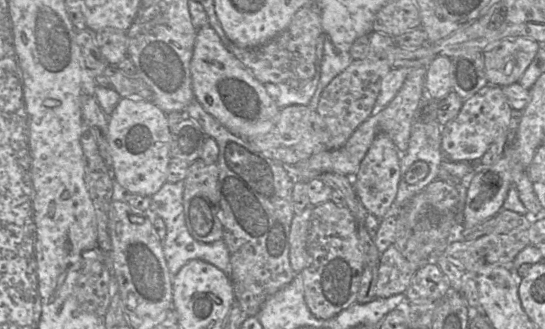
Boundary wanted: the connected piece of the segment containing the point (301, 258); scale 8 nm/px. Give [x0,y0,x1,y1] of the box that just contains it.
[289,207,313,273]

